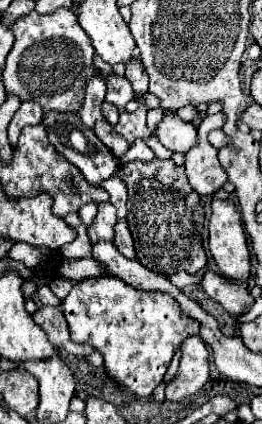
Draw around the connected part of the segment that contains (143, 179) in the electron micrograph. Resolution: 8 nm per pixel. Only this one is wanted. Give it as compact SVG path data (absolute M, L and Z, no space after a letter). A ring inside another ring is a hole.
M153 159L153 161L129 161L123 163L121 169L117 171L117 177L121 177L121 181L125 181L127 185L127 223L129 223L129 231L133 235L135 241L135 253L137 253L137 261L141 265L145 265L147 269L153 269L159 275L173 275L179 271L187 271L187 273L197 273L199 269L203 269L207 265L207 255L203 251L201 245L201 233L203 233L203 221L205 221L205 211L201 205L199 195L191 189L185 169L177 167L171 159L161 161L161 159Z

